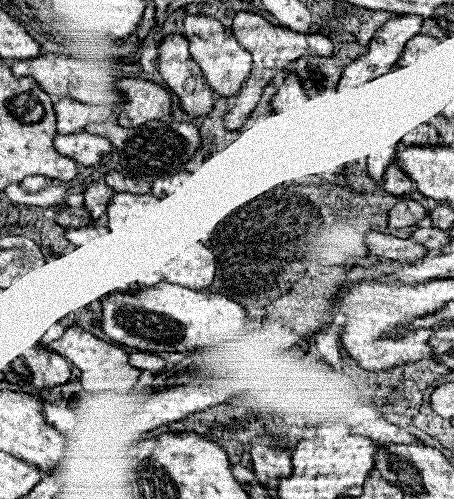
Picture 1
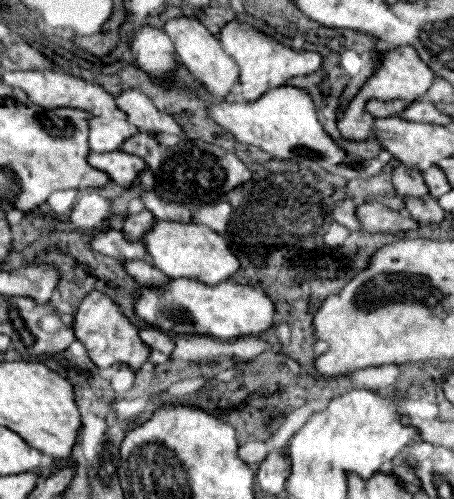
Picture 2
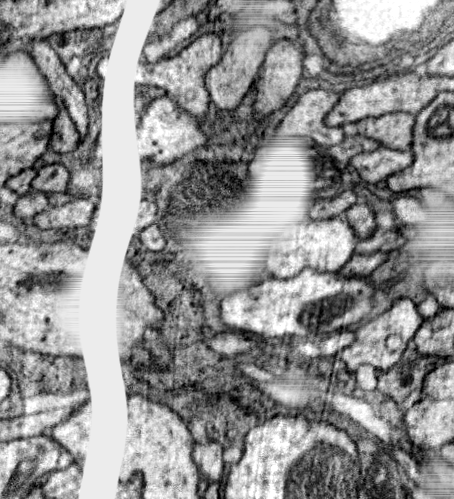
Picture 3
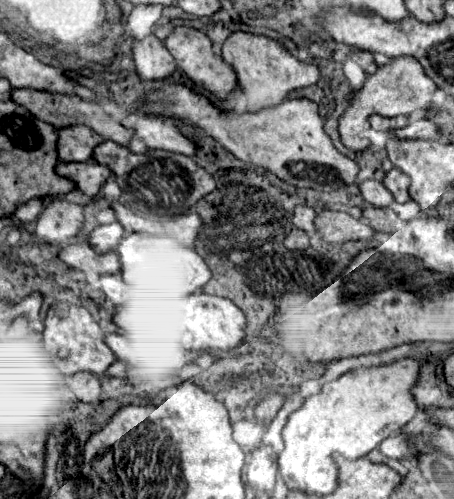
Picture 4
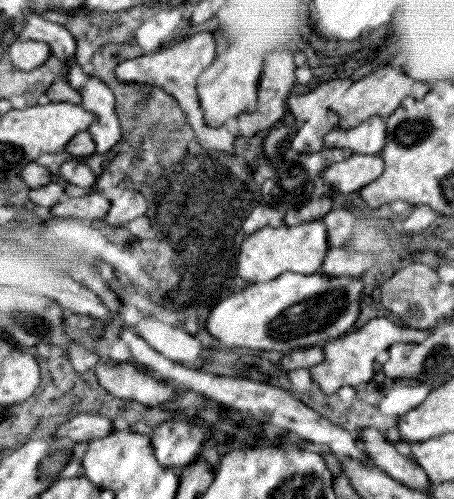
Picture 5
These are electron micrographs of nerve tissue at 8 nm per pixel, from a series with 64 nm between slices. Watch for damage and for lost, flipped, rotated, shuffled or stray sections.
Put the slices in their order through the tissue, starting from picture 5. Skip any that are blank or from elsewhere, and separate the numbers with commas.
5, 1, 3, 2, 4

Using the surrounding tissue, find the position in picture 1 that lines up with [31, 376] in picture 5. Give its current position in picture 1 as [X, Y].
[443, 402]

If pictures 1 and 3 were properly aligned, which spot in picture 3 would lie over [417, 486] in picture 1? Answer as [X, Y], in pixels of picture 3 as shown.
[25, 475]

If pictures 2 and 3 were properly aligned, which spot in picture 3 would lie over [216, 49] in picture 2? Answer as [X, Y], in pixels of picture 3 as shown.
[228, 53]

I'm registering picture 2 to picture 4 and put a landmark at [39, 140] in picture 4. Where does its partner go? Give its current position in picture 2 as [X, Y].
[75, 130]

